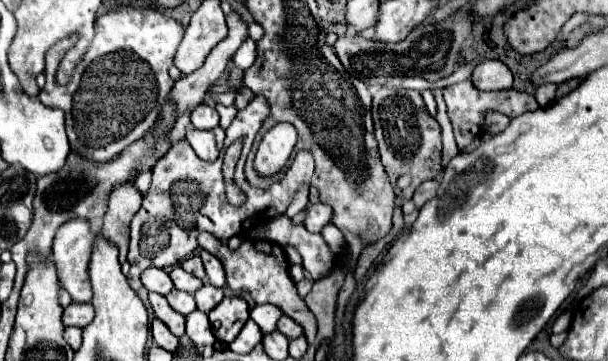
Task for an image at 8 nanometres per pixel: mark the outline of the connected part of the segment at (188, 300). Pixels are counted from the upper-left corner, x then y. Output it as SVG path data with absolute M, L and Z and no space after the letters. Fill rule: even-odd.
M172 290L168 296L166 296L166 300L172 304L172 308L176 310L176 312L180 312L182 316L188 316L190 312L194 312L196 310L196 300L194 300L194 296L192 294L186 294L186 292L182 292L182 290Z

